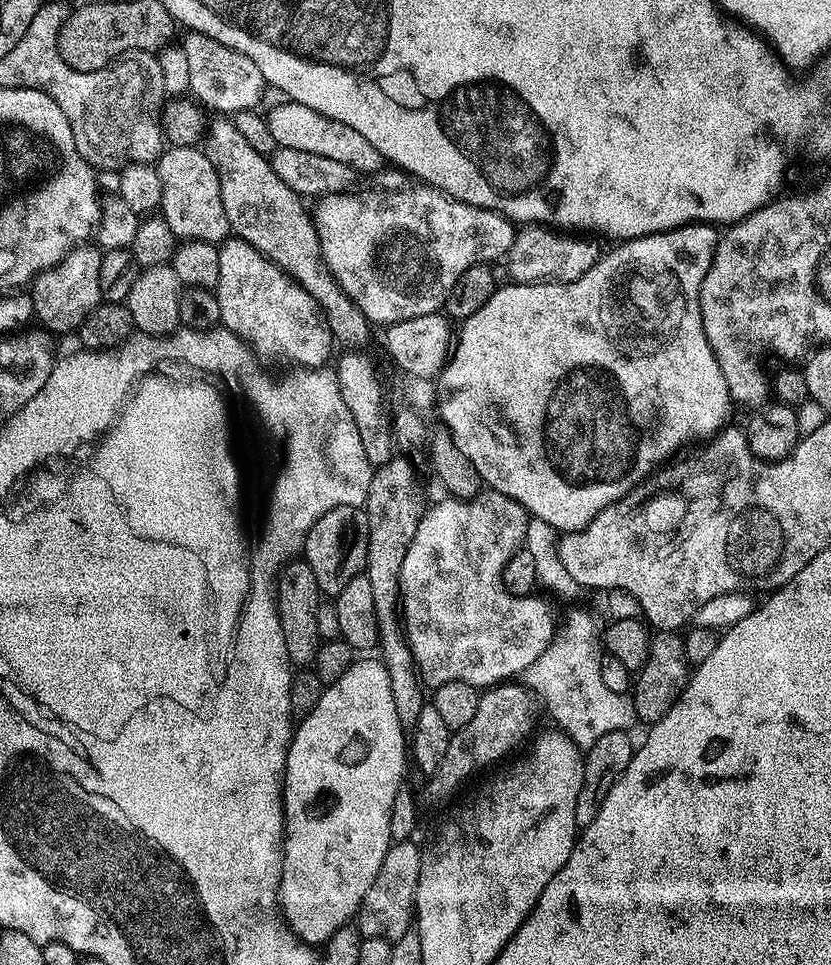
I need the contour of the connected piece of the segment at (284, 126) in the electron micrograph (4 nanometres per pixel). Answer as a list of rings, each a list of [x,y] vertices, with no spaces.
[[[291,102],[274,106],[267,109],[266,119],[276,148],[306,150],[310,154],[322,154],[322,158],[330,158],[333,162],[342,162],[342,166],[350,166],[356,174],[376,171],[379,173],[385,167],[384,156],[378,154],[374,146],[370,146],[370,141],[363,134],[358,134],[358,130],[346,126],[346,122],[338,122],[334,118],[326,118],[326,114],[320,114],[318,110],[310,110],[310,106]]]

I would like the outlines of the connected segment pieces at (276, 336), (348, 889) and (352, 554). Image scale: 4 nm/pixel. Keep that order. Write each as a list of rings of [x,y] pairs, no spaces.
[[[228,238],[219,245],[219,250],[218,282],[214,295],[220,307],[220,324],[248,341],[257,353],[285,356],[286,359],[293,360],[293,365],[302,368],[325,367],[332,356],[334,341],[324,311],[320,309],[316,299],[293,276],[288,276],[273,260],[254,250],[254,246],[250,246],[245,240]]]
[[[379,658],[353,659],[350,670],[338,678],[338,682],[325,687],[322,698],[318,698],[318,706],[310,710],[310,718],[299,721],[292,733],[292,745],[286,754],[286,774],[284,775],[284,861],[282,862],[282,878],[280,879],[280,907],[293,932],[305,943],[313,946],[324,946],[328,939],[355,917],[360,911],[362,898],[366,898],[366,890],[370,890],[374,878],[378,878],[378,870],[382,867],[382,858],[386,858],[394,841],[390,834],[390,806],[394,806],[394,794],[405,783],[404,760],[406,764],[406,729],[398,722],[398,713],[394,711],[394,694],[390,694],[390,674],[386,674],[384,661]]]
[[[347,504],[322,514],[310,526],[310,534],[306,534],[302,558],[314,570],[314,578],[325,597],[339,594],[350,578],[361,575],[368,566],[368,517],[363,507]]]

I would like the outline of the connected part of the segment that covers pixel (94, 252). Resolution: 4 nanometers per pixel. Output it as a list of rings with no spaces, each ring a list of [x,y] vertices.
[[[85,242],[70,249],[52,268],[37,274],[30,285],[32,310],[35,319],[47,331],[75,333],[82,321],[102,303],[98,270],[102,270],[103,257],[104,252],[95,243]]]

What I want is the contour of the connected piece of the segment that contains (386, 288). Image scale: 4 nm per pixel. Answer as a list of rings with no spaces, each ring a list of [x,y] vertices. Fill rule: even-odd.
[[[429,186],[416,187],[420,188],[402,189],[403,187],[401,187],[399,190],[379,190],[380,192],[347,190],[319,197],[315,201],[314,223],[318,242],[320,243],[320,257],[324,259],[324,265],[328,268],[328,273],[336,280],[340,289],[348,295],[350,302],[354,302],[354,306],[358,310],[362,310],[362,314],[368,319],[369,325],[372,326],[376,326],[376,324],[380,324],[379,326],[397,324],[398,322],[406,322],[406,318],[422,318],[422,314],[440,312],[450,294],[450,290],[454,290],[454,282],[458,282],[458,278],[462,278],[462,274],[466,274],[466,270],[470,270],[472,264],[496,262],[492,260],[498,259],[499,256],[500,259],[507,257],[508,252],[512,249],[512,243],[516,241],[517,229],[514,227],[513,221],[506,219],[502,214],[478,206],[470,206],[461,200],[454,200],[444,192],[439,192],[437,188]]]

